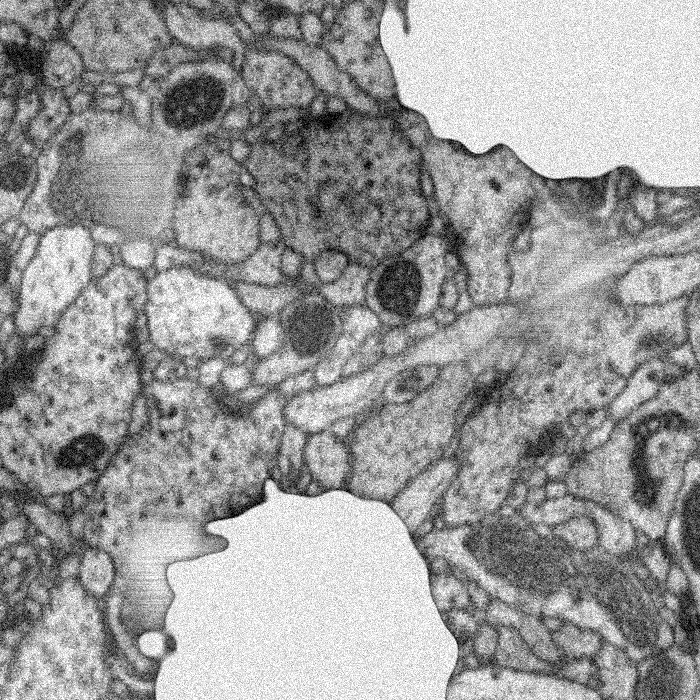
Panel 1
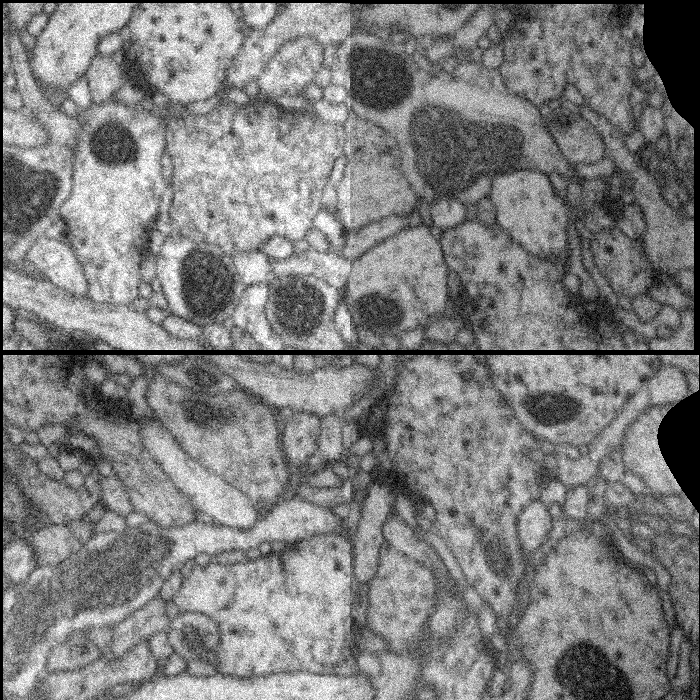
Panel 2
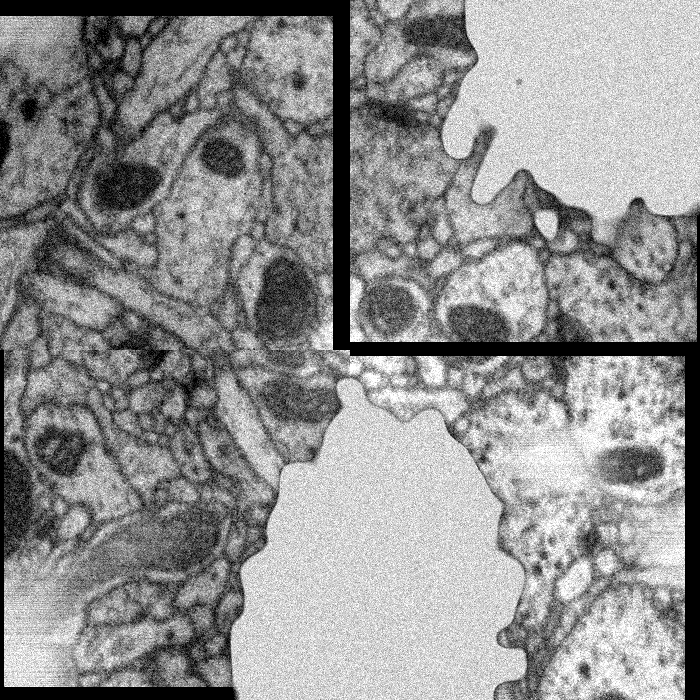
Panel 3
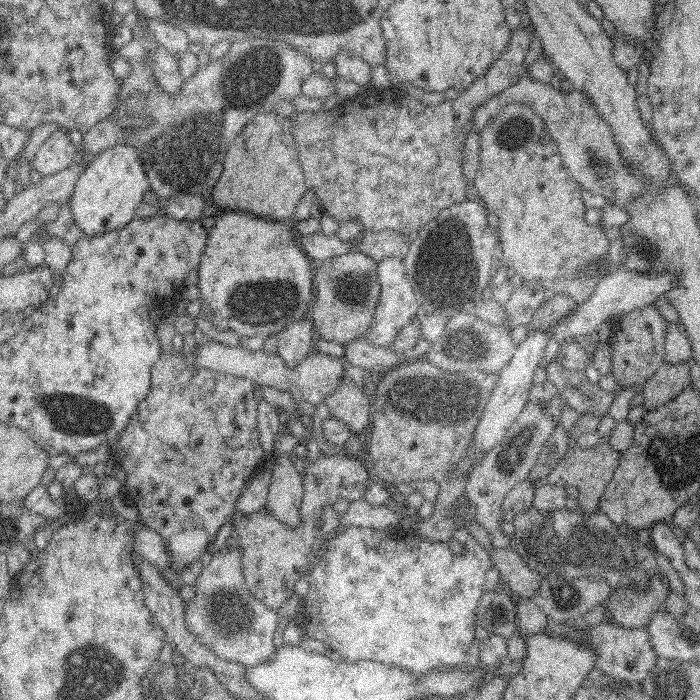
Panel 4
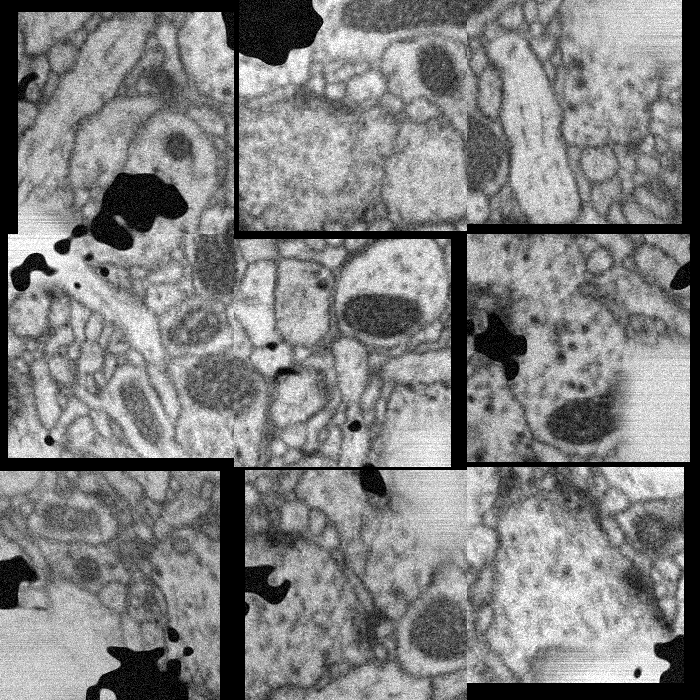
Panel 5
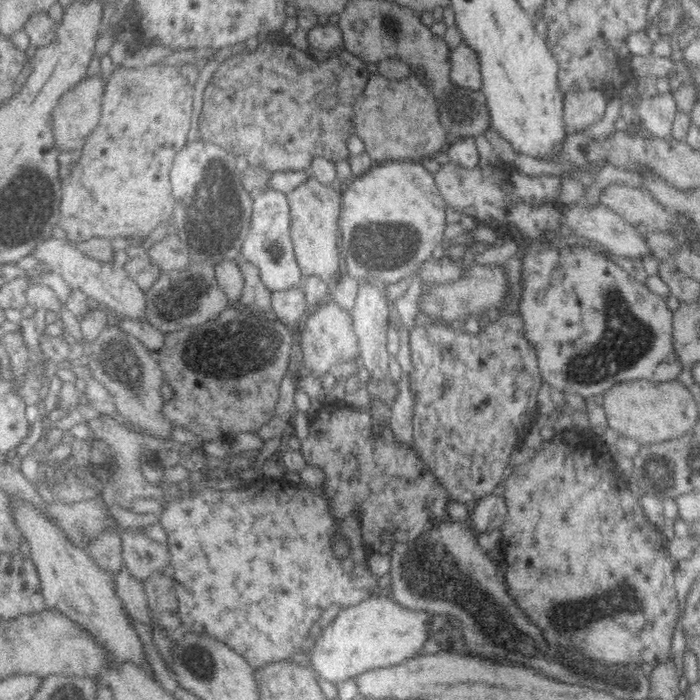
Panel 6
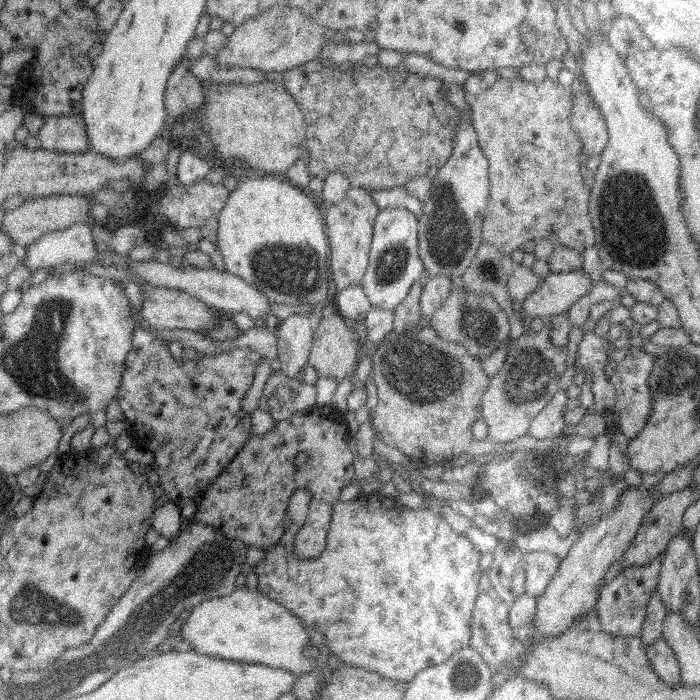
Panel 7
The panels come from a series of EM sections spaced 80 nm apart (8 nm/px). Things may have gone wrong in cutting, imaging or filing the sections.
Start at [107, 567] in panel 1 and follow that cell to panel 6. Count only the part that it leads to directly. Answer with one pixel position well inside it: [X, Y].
[490, 513]

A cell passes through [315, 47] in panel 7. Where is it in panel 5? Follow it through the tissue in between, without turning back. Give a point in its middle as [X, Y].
[478, 155]

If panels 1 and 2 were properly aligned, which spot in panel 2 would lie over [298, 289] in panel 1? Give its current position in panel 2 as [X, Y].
[305, 269]

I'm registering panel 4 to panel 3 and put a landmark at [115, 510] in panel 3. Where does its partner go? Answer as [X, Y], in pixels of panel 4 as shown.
[619, 517]

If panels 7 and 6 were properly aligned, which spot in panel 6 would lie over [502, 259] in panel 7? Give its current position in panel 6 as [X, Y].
[154, 245]

